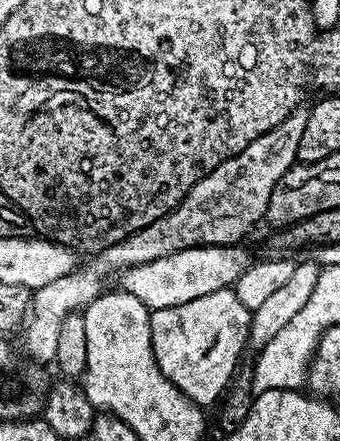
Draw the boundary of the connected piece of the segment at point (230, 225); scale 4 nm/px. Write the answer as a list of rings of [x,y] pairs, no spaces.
[[[298,107],[287,115],[287,119],[280,121],[271,131],[258,133],[246,144],[243,151],[239,151],[234,157],[229,157],[219,167],[211,170],[191,191],[173,208],[167,215],[155,219],[147,227],[135,231],[127,239],[115,243],[111,247],[98,250],[92,257],[90,269],[74,269],[72,272],[52,283],[34,290],[30,300],[30,315],[23,327],[23,351],[26,356],[32,358],[37,364],[49,365],[55,360],[57,342],[63,321],[70,313],[83,311],[100,294],[105,291],[105,272],[111,269],[124,271],[128,267],[139,264],[149,264],[152,260],[161,256],[171,255],[173,252],[183,251],[184,248],[197,248],[200,245],[235,245],[238,244],[249,232],[253,225],[263,221],[265,212],[269,206],[271,195],[277,189],[279,179],[294,165],[298,164],[297,152],[299,151],[299,139],[303,136],[303,127],[307,127],[307,119],[311,116],[310,110]]]

